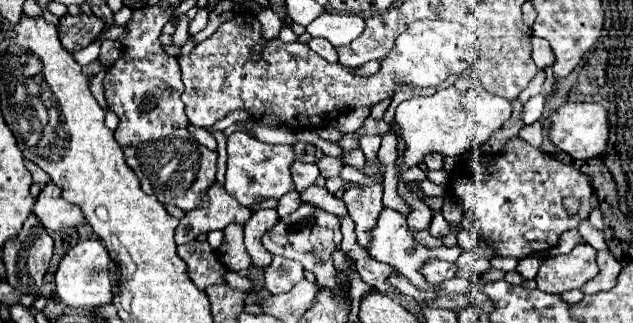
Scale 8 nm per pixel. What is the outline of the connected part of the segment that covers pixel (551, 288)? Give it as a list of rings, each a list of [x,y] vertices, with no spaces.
[[[588,244],[576,246],[570,254],[550,256],[540,264],[536,284],[548,294],[562,294],[566,290],[582,288],[596,276],[596,250]]]

